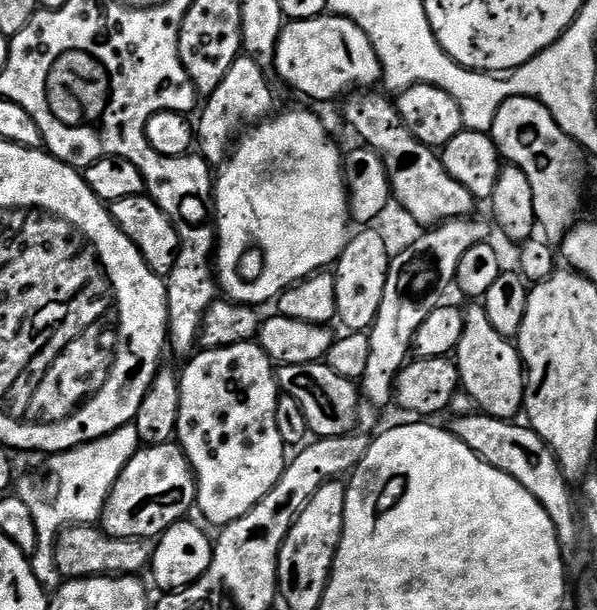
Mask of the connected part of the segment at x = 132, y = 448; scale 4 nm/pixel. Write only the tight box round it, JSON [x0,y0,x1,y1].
[16,426,140,593]

